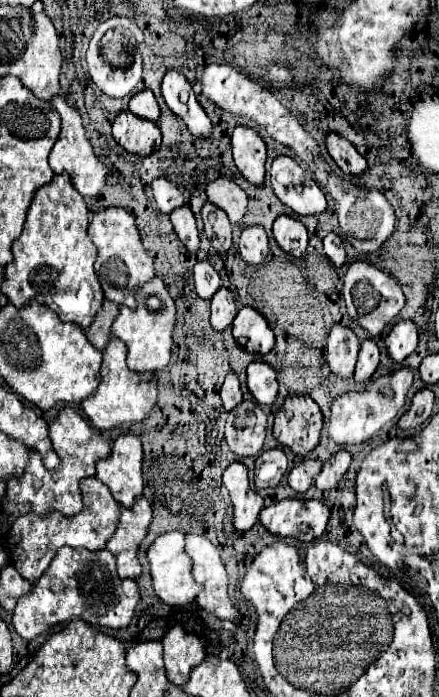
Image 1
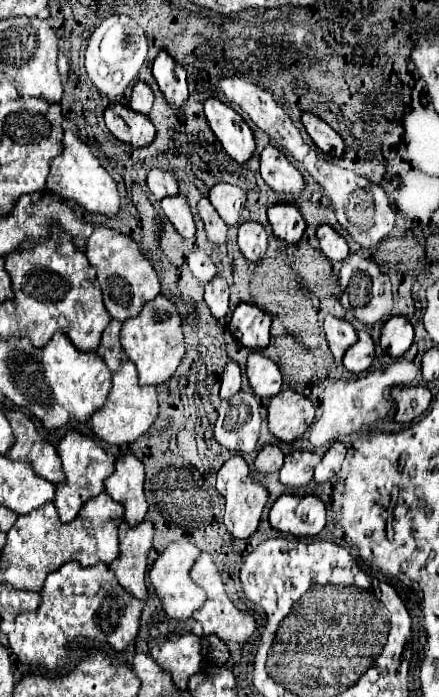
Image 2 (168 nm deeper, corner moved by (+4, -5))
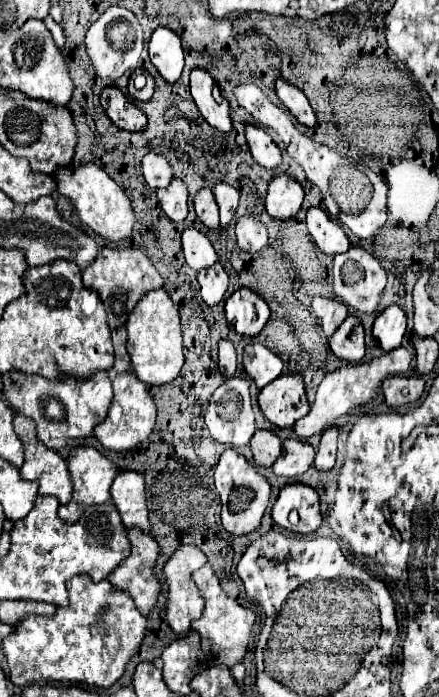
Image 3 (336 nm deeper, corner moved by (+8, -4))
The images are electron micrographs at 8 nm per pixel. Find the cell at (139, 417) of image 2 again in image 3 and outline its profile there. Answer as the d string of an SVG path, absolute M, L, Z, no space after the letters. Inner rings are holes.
M132 371L114 375L112 385L114 385L114 399L110 405L110 413L104 419L104 423L96 425L94 435L104 445L104 449L130 451L130 449L138 447L144 439L148 439L148 435L152 433L154 421L156 421L156 405L152 401L152 397L148 395L146 385Z

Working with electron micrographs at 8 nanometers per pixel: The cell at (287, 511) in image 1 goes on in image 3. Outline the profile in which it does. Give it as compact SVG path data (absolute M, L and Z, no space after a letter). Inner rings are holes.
M290 483L280 489L278 501L272 507L272 519L298 533L312 533L320 527L322 515L320 515L320 503L318 503L318 493L304 483ZM296 509L300 513L300 525L292 525L288 521L288 513Z

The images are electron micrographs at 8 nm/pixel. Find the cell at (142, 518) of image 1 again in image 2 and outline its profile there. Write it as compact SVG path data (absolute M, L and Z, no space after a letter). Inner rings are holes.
M148 520L140 522L138 526L128 526L128 522L120 524L120 554L108 566L120 586L128 590L128 594L136 596L138 600L148 598L146 588L146 568L148 568L148 552L152 548L152 524Z

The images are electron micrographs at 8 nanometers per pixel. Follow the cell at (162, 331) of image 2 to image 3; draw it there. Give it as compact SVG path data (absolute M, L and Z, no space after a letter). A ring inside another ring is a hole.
M164 289L148 291L136 309L130 313L128 323L128 353L132 357L134 373L146 385L166 385L174 381L184 365L184 345L180 331L180 315Z

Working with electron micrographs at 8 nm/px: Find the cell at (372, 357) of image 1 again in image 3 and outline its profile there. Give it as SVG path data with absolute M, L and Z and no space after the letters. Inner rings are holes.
M346 317L340 329L330 339L330 349L336 357L348 363L360 363L366 349L364 349L364 329L358 317Z

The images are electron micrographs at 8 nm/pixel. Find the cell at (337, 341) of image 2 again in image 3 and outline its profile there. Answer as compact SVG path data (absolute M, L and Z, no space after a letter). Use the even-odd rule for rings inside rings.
M314 297L312 299L312 311L322 321L322 329L326 333L326 337L332 337L332 333L348 317L346 305L338 299L328 299L328 297Z

